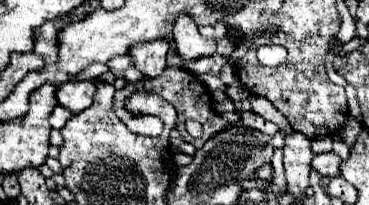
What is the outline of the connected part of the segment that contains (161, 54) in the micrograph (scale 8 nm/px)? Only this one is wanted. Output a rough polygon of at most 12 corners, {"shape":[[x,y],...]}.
{"shape":[[166,40],[130,48],[134,66],[148,78],[166,68]]}

